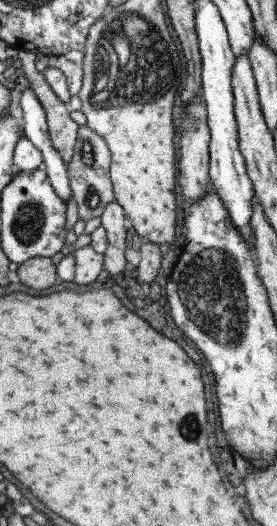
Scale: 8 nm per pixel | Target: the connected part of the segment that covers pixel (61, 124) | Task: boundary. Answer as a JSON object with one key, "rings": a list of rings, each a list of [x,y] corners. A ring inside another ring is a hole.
{"rings":[[[18,51],[18,58],[23,73],[28,80],[29,88],[43,106],[46,115],[48,134],[52,146],[67,166],[71,161],[73,146],[77,139],[78,125],[71,120],[66,104],[64,104],[47,85],[41,74],[40,65],[36,64],[38,56],[28,51]]]}

